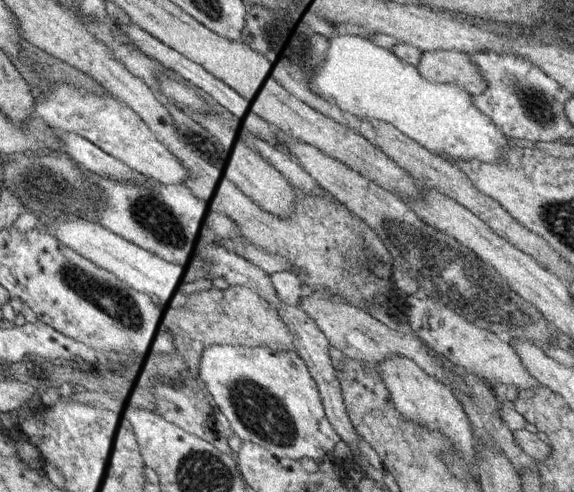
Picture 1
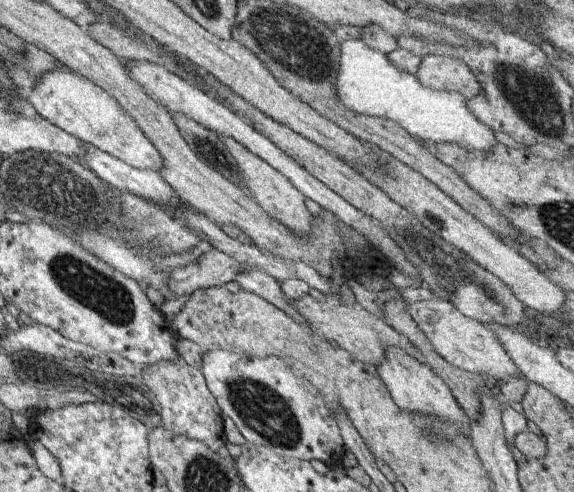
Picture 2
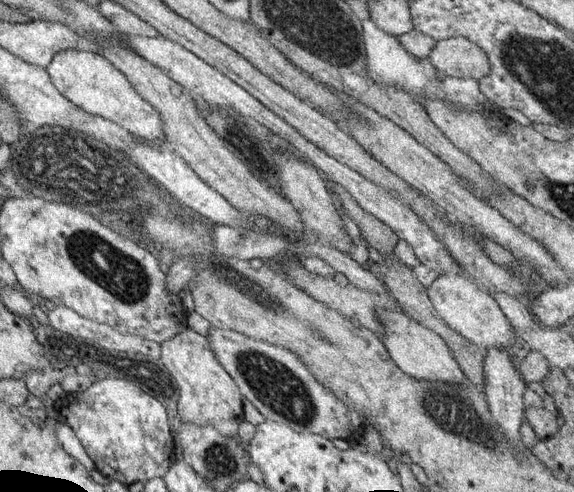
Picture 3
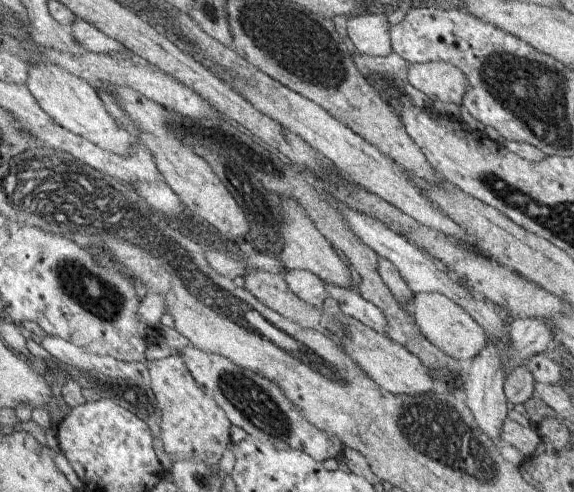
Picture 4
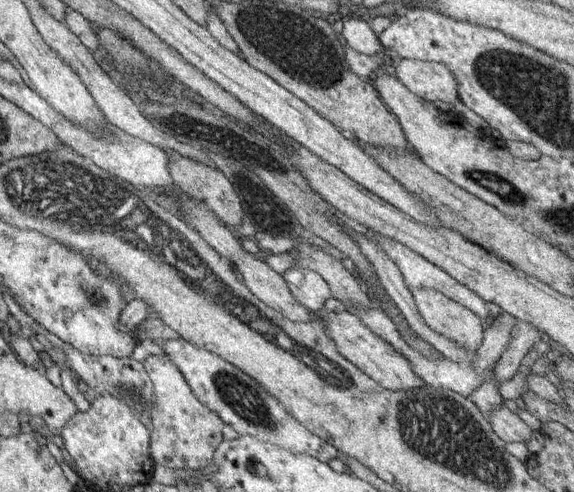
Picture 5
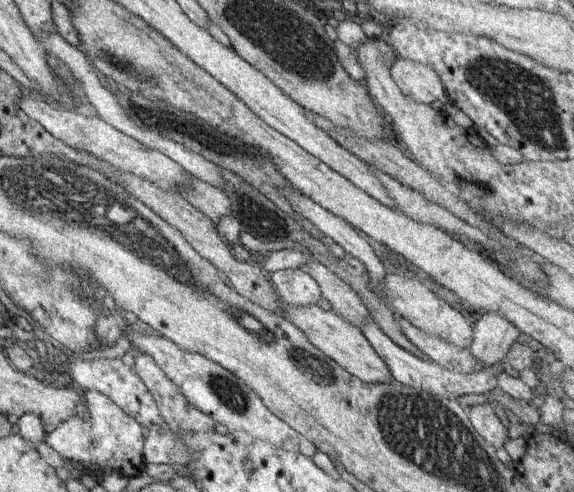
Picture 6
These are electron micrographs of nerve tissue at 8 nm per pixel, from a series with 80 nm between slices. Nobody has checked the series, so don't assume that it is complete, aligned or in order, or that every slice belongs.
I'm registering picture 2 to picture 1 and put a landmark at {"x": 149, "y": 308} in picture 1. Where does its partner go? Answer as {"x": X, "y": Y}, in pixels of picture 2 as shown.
{"x": 140, "y": 304}

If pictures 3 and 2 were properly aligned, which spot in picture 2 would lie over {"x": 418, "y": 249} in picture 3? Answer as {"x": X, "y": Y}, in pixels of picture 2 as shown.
{"x": 401, "y": 270}

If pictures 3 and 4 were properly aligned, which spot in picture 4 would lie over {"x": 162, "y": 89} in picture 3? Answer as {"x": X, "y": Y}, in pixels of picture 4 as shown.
{"x": 145, "y": 111}

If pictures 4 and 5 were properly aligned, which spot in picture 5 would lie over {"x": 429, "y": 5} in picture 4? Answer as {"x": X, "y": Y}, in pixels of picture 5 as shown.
{"x": 424, "y": 3}

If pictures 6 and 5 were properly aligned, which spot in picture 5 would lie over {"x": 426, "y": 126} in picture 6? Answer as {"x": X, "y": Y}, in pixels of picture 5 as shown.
{"x": 435, "y": 126}

